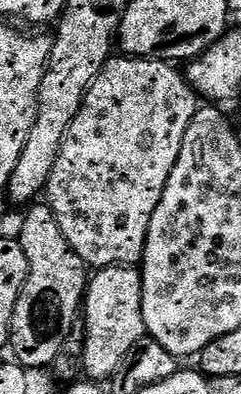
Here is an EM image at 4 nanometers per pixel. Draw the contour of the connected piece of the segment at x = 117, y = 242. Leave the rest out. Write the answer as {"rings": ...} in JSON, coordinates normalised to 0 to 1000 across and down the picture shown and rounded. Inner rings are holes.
{"rings":[[[465,142],[386,203],[320,294],[303,294],[303,315],[286,315],[187,485],[191,520],[237,548],[253,599],[286,609],[286,629],[365,680],[573,678],[589,668],[618,558],[635,558],[635,538],[668,518],[685,467],[701,467],[734,396],[751,396],[768,335],[784,335],[784,315],[830,274],[830,251],[763,180],[689,152]]]}

